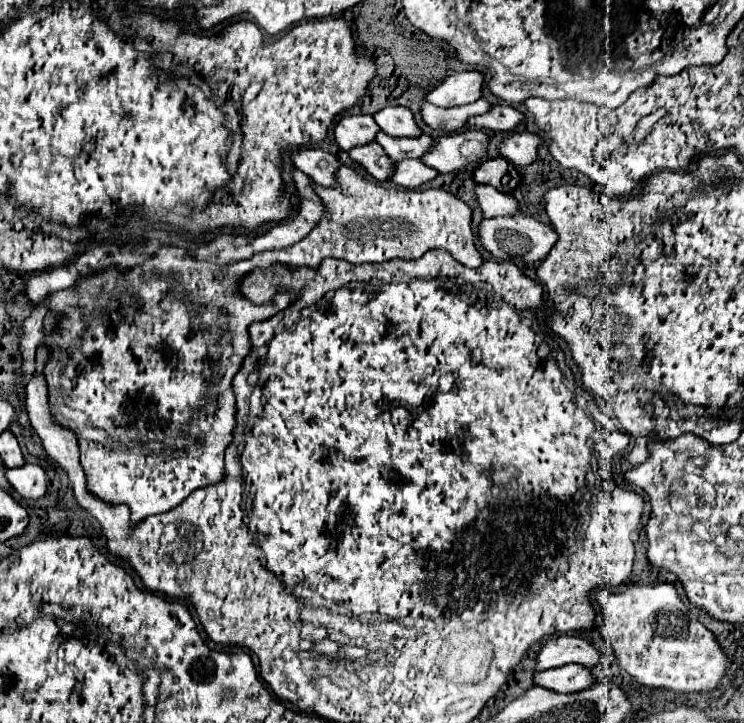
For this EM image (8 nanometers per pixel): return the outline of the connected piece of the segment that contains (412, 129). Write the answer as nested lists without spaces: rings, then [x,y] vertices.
[[[387,106],[381,112],[377,112],[375,122],[383,132],[389,136],[407,136],[407,138],[417,138],[423,134],[423,130],[417,126],[413,112],[405,106]]]

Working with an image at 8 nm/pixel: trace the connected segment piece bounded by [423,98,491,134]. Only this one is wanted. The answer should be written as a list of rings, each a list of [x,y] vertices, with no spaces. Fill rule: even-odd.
[[[479,98],[477,102],[457,106],[457,108],[439,108],[435,104],[425,102],[423,104],[423,120],[441,132],[459,132],[467,126],[467,120],[479,114],[485,114],[491,108],[491,104],[485,98]]]

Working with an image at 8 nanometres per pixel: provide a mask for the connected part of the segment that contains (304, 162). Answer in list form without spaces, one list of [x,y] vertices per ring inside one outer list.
[[[319,148],[313,150],[301,150],[299,154],[293,156],[293,162],[299,170],[303,170],[307,176],[311,176],[315,180],[315,184],[319,186],[327,186],[333,188],[337,186],[337,170],[341,168],[341,162],[337,156],[323,152]]]

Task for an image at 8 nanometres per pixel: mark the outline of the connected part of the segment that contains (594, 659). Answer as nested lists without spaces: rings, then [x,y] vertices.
[[[557,636],[547,640],[537,656],[537,670],[559,668],[565,664],[585,664],[597,666],[603,662],[603,654],[599,648],[579,636]]]

